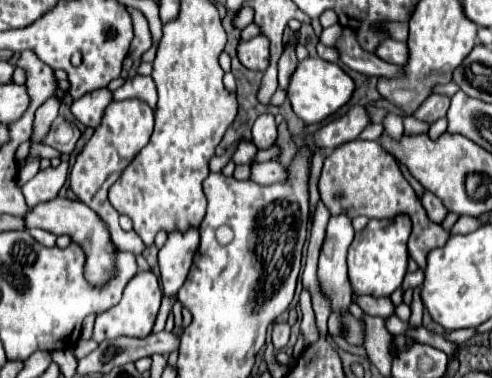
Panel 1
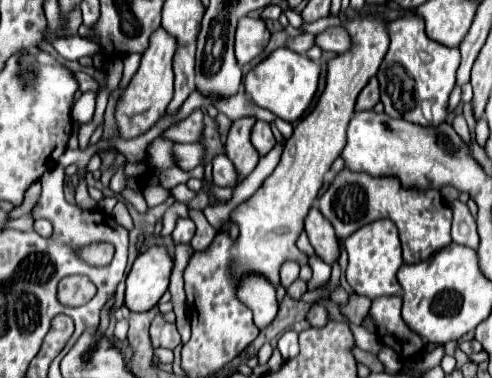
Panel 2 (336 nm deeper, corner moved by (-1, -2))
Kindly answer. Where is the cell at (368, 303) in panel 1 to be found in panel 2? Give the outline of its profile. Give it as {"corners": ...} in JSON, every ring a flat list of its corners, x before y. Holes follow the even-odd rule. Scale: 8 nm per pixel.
{"corners":[[313,204,311,212,307,214,305,232,309,236,311,246,315,248,317,256,323,262,327,262,329,266,333,266,339,260,339,240,335,236,335,230,333,230,331,222,325,220,323,214,319,214,317,204]]}

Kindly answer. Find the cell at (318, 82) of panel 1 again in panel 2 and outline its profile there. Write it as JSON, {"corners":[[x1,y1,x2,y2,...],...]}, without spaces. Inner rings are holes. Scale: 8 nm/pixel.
{"corners":[[277,48,269,58,265,58,245,76,245,90,257,106,271,110,277,118,283,118,287,122,297,122,311,106,317,94,319,76,321,76,321,66,317,62,289,48]]}

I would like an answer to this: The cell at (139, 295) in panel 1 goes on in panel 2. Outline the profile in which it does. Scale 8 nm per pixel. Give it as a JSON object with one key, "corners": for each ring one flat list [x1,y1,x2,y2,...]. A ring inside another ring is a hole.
{"corners":[[153,246,143,250,127,274,125,306,131,312,149,312,165,294,171,276,171,256,165,248]]}

